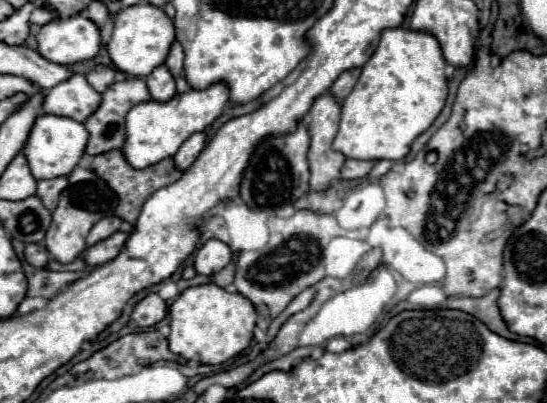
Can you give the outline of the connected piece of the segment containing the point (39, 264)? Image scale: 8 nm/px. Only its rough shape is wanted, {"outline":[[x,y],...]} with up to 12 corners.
{"outline":[[43,244],[25,248],[25,258],[35,268],[45,268],[49,252]]}

